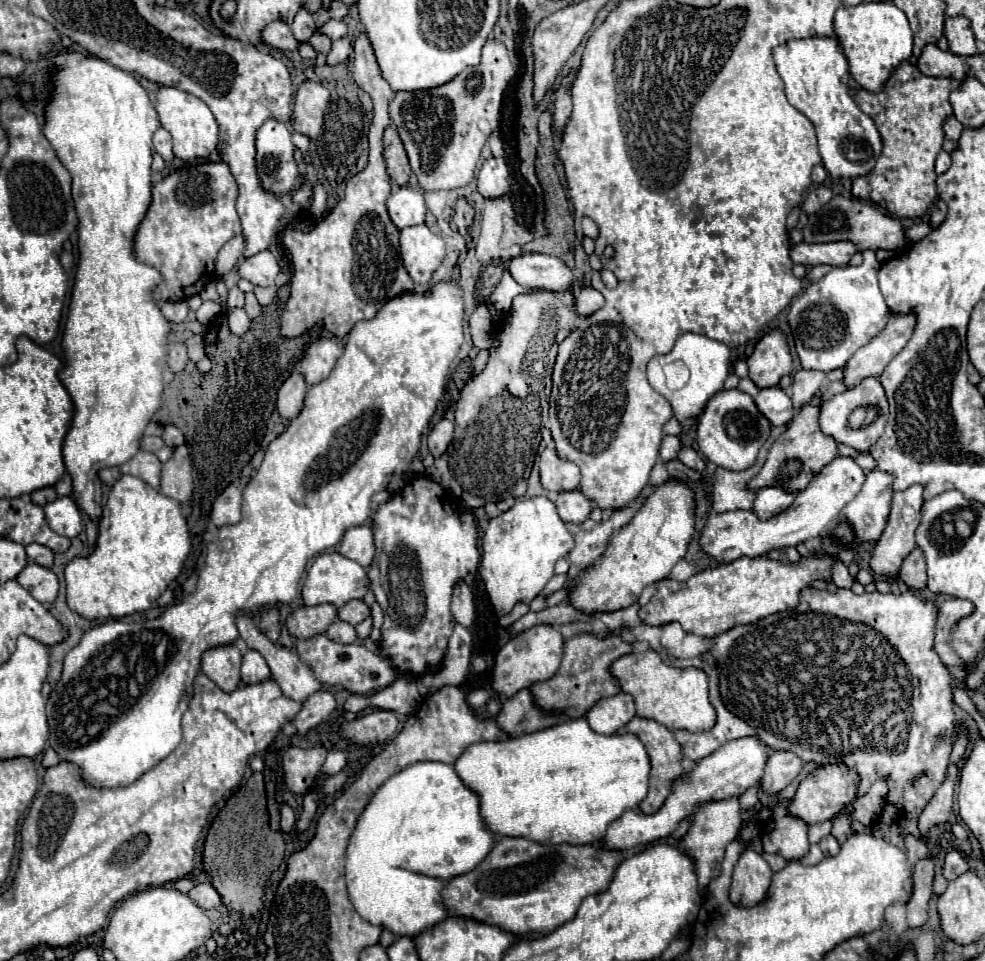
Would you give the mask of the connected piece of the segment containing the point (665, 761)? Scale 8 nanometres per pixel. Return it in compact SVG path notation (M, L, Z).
M634 716L626 726L622 726L616 734L634 734L640 738L640 742L644 744L644 748L648 750L648 756L650 756L650 764L652 764L652 770L650 770L650 788L648 788L648 796L644 798L644 802L640 804L640 810L644 814L654 814L666 800L666 796L670 794L670 788L672 788L672 782L674 778L682 776L682 766L680 766L680 760L682 760L682 750L680 750L680 744L674 740L672 732L664 726L660 726L658 722L654 720L646 720L646 718L638 718Z

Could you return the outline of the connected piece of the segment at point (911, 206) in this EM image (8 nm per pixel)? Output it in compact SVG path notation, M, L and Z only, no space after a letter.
M902 62L884 84L884 90L870 92L858 88L854 92L854 102L874 120L884 142L874 170L852 180L852 194L856 198L874 202L898 218L916 218L926 214L928 206L936 200L934 160L942 150L942 122L952 114L948 96L956 86L958 82L952 78L924 76L910 62Z

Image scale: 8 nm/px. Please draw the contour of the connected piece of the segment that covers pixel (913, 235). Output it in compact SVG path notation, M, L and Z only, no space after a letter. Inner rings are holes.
M930 222L914 224L912 228L908 228L908 236L910 236L910 240L912 240L912 242L918 242L918 240L926 238L930 232L932 232L932 226L930 226Z

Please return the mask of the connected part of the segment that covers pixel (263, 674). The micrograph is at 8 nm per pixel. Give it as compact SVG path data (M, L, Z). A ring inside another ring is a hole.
M248 650L242 660L242 682L256 684L256 682L262 682L268 678L270 678L270 668L268 668L266 660L256 650Z

